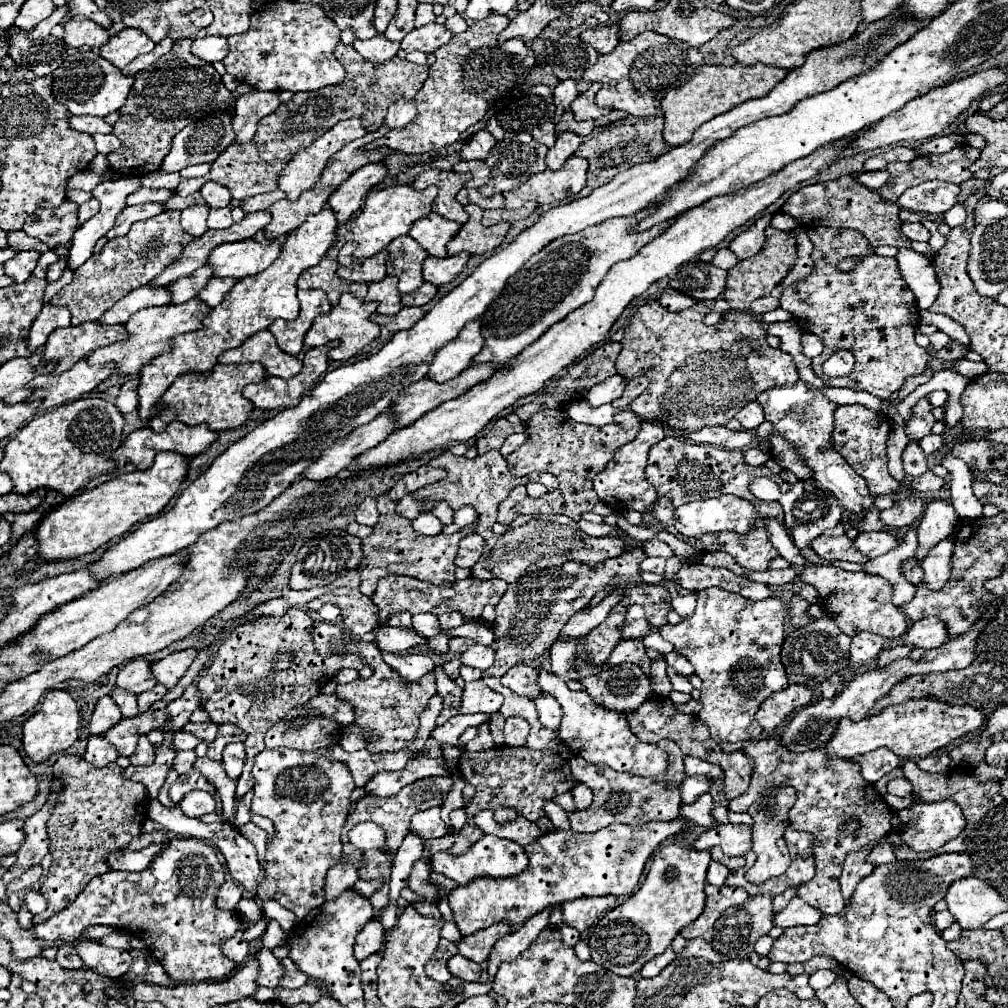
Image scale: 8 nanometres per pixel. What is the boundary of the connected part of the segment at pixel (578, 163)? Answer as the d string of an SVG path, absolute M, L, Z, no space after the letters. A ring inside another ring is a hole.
M572 156L560 170L538 172L516 190L504 192L504 208L522 208L526 200L532 200L540 206L562 202L586 186L586 170L588 160Z

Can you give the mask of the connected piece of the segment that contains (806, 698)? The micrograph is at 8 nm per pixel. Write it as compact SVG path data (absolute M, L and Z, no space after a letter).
M790 684L786 690L770 694L758 708L756 720L764 730L774 730L784 724L794 712L808 706L812 692L806 686Z

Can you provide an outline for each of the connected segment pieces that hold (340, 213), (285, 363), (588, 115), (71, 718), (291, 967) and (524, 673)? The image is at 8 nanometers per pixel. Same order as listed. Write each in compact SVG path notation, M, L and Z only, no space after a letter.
M374 162L374 164L366 164L362 166L358 172L354 172L354 176L350 176L342 188L338 188L338 192L334 192L328 200L330 208L334 208L336 218L340 224L348 222L362 206L366 194L380 184L388 174L388 168L384 162Z
M260 330L244 340L238 348L226 350L218 356L220 364L242 364L242 362L260 362L270 376L292 378L300 372L302 362L296 356L282 352L276 344L276 338L268 330Z
M592 84L590 90L582 92L582 94L572 102L570 110L574 112L574 118L576 118L576 120L594 120L594 118L600 118L600 116L604 116L604 114L610 112L608 108L596 106L594 96L596 96L598 90L600 90L600 84Z
M50 690L44 696L42 708L36 714L32 714L22 726L24 752L34 762L46 762L52 754L70 748L78 740L78 726L80 726L80 714L74 698L64 690Z
M290 958L280 960L280 964L284 968L284 976L280 980L280 986L284 986L284 988L300 988L300 986L304 986L308 982L308 976L302 974Z
M516 664L514 668L510 668L502 680L504 686L508 686L512 692L520 694L520 696L528 696L528 698L536 698L540 694L540 686L538 686L538 676L536 676L536 668L526 666L526 664Z

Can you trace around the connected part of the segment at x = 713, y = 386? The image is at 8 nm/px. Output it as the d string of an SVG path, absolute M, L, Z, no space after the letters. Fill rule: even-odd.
M650 300L630 318L620 340L622 352L618 354L616 370L628 381L636 374L650 380L642 396L630 404L638 416L670 428L726 426L762 390L798 382L792 356L766 344L766 328L760 326L760 316L728 310L718 324L706 326L706 314L708 306L702 302L678 314Z

